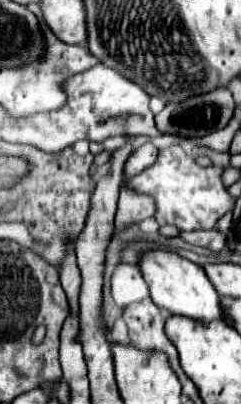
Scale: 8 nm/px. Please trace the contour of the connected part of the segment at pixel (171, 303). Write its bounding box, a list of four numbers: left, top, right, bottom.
[139,252,223,324]

